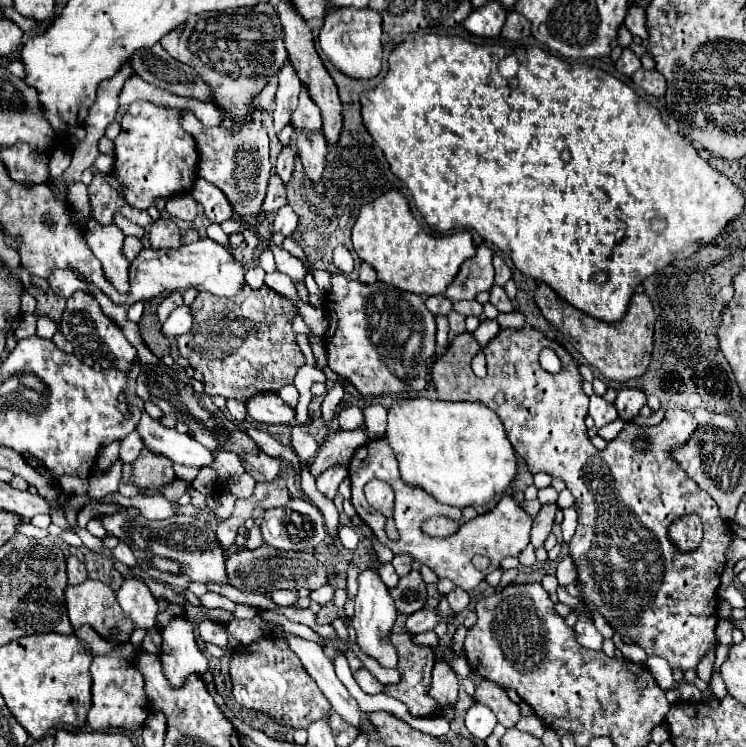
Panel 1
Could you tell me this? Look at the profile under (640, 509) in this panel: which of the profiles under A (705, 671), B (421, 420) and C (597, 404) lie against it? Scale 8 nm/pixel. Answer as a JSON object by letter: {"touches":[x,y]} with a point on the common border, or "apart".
{"A":{"touches":[703,657]},"B":{"touches":[495,414]},"C":{"touches":[588,404]}}

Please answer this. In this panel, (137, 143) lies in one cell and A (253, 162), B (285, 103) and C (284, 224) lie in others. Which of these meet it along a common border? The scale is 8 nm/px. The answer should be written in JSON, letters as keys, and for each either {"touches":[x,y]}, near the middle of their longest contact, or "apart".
{"A":{"touches":[194,139]},"B":"apart","C":"apart"}

